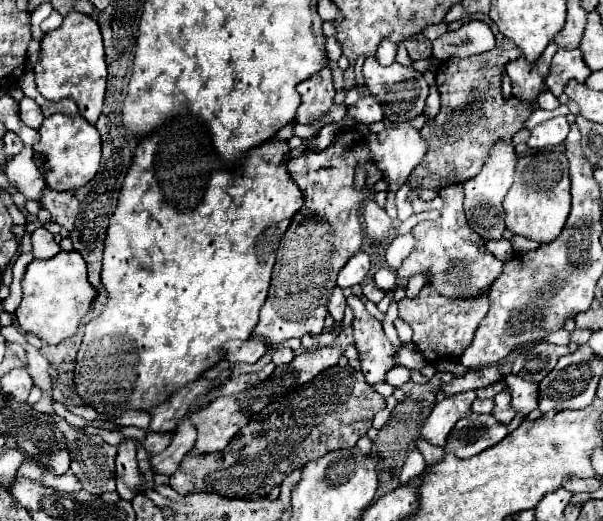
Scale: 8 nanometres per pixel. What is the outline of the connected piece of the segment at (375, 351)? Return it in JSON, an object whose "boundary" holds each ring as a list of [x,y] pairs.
{"boundary":[[[348,296],[348,306],[354,312],[354,346],[358,348],[362,374],[368,384],[386,380],[386,374],[396,366],[396,350],[386,338],[382,324],[368,314],[358,296]]]}

